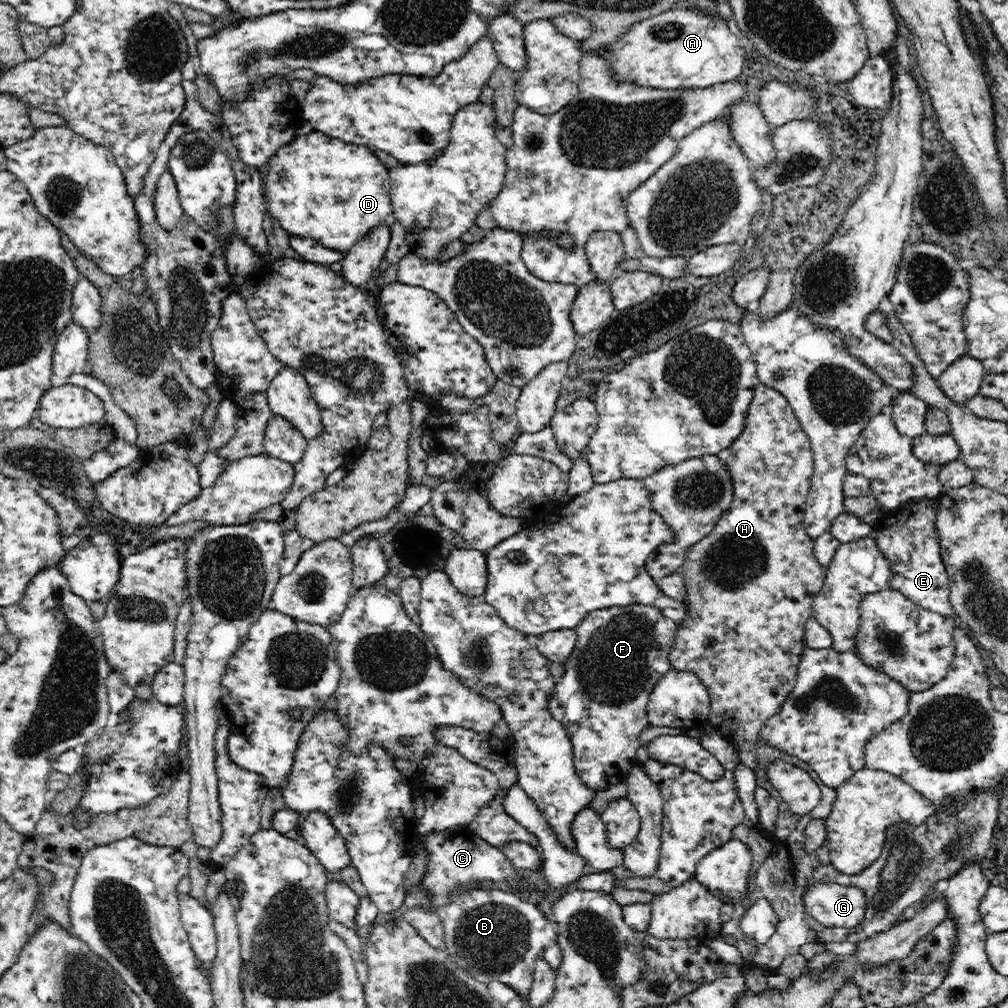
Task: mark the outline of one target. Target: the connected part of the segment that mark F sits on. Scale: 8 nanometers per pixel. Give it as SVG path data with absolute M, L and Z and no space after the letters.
M628 605L595 610L576 628L577 643L565 663L565 672L548 701L548 711L566 729L573 746L574 766L581 782L594 792L626 783L629 770L639 761L636 749L638 736L649 726L647 704L656 684L671 669L670 651L678 624L665 617L659 608L650 605Z

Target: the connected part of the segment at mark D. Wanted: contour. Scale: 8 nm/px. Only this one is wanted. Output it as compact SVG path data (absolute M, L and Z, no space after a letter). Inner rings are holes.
M311 130L278 149L270 158L271 170L264 179L268 198L266 209L276 218L288 235L312 239L321 246L336 252L352 249L374 226L393 219L391 204L391 179L389 169L384 167L375 152L362 145L349 145L327 134Z

